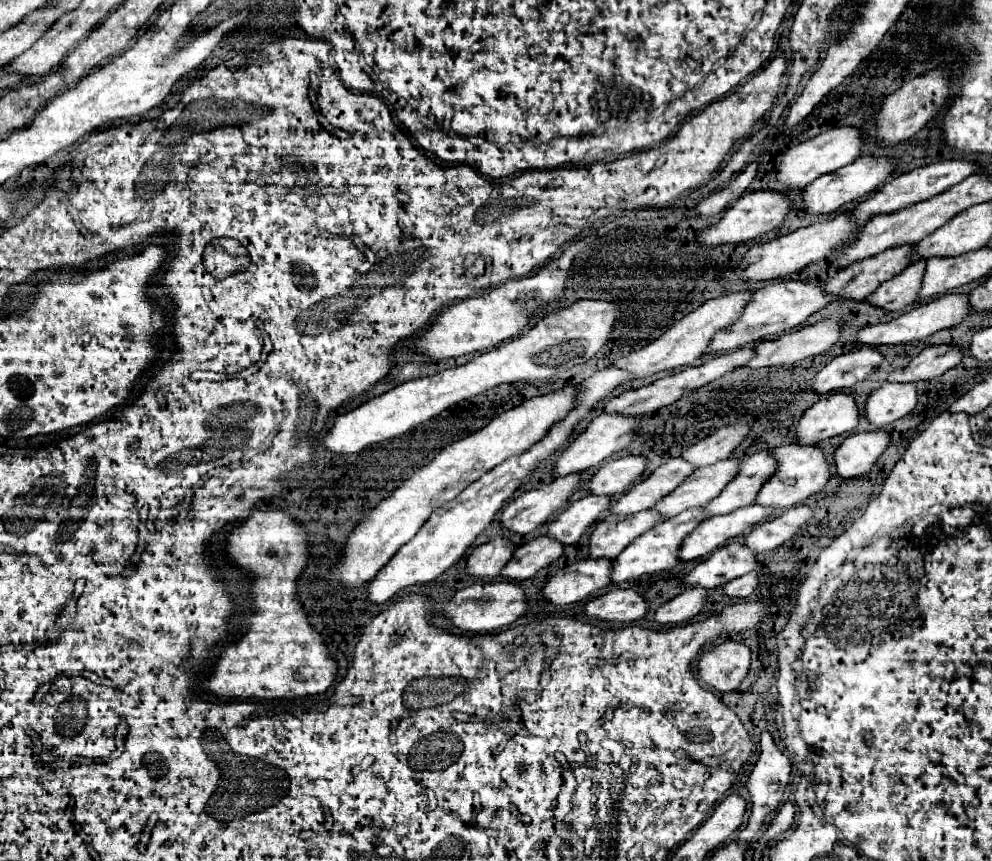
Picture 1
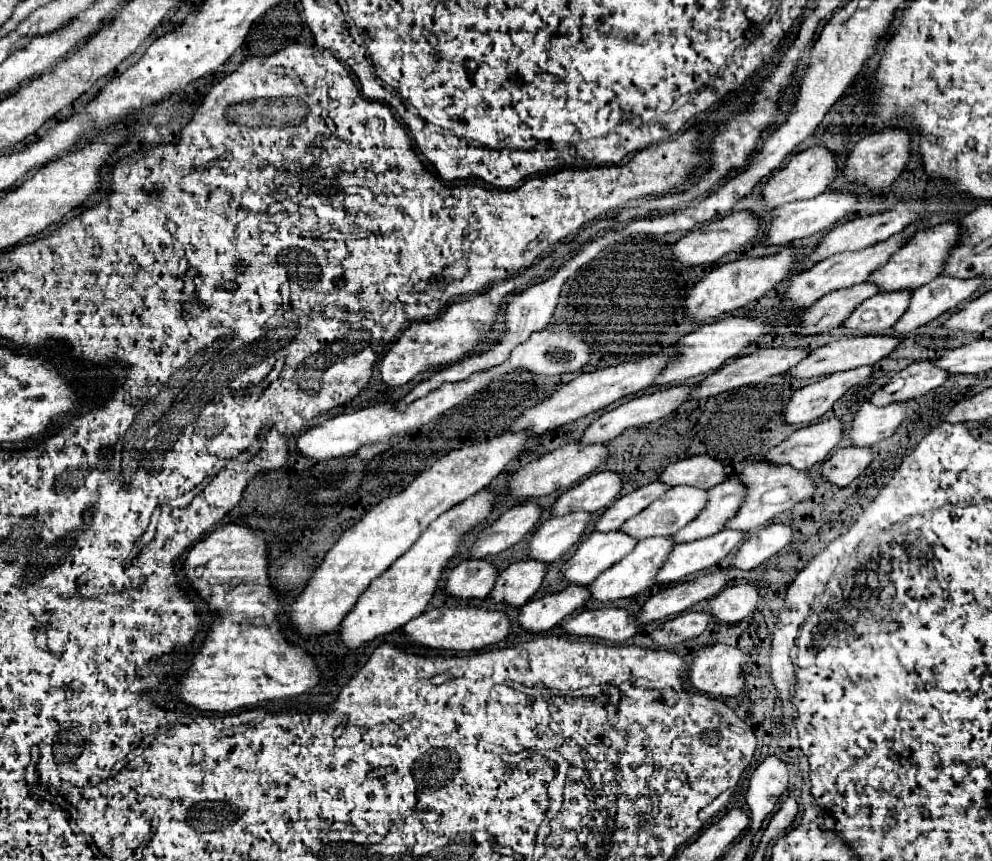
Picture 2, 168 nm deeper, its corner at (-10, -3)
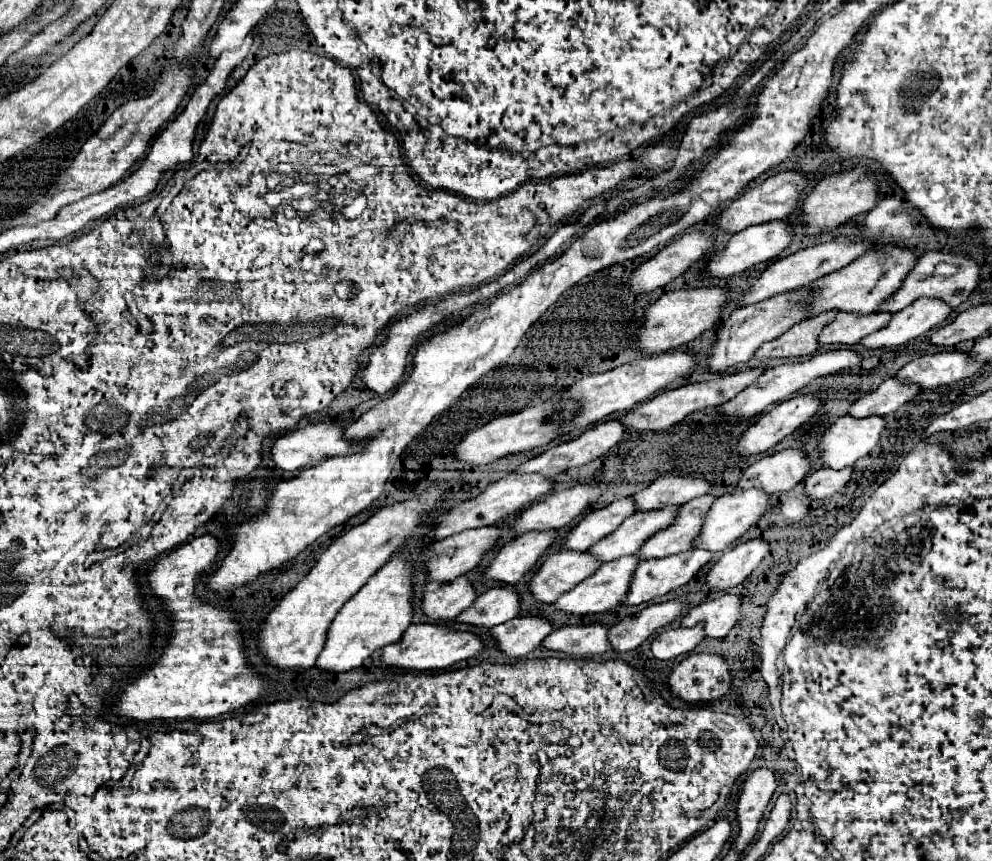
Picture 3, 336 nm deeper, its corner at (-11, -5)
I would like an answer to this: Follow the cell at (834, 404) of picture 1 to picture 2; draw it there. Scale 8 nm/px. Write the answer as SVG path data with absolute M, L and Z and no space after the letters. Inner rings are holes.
M828 418L818 424L808 424L782 444L772 448L762 460L774 466L792 466L794 470L808 470L822 462L842 440L842 424L838 418Z

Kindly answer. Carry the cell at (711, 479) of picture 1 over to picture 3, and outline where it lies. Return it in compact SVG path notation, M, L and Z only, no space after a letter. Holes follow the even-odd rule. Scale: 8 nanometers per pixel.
M659 508L659 512L635 512L613 534L599 540L591 548L591 552L601 562L611 562L625 554L635 554L639 552L639 544L643 544L647 536L653 536L655 532L667 528L667 524L675 522L675 516L679 516L679 508Z

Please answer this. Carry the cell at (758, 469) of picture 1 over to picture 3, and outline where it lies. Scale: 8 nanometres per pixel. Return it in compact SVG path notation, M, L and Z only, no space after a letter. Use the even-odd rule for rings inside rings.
M713 494L699 496L679 510L679 518L669 528L651 536L639 550L643 560L663 558L679 552L687 552L695 548L695 536L699 536L699 528L703 528L703 516L707 516L707 508L715 502Z

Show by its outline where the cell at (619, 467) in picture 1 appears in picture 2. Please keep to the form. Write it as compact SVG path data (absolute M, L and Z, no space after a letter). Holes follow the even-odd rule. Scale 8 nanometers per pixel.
M598 472L566 490L552 506L552 516L566 516L578 510L596 514L606 510L620 494L622 480L614 472Z

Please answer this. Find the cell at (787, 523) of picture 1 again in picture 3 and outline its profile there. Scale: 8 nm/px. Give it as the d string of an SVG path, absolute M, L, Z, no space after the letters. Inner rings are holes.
M763 538L747 540L733 550L727 550L705 574L705 580L711 588L731 588L741 584L771 552L769 542Z

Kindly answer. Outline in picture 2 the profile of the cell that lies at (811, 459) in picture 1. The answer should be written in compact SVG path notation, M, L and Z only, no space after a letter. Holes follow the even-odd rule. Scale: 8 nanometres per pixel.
M764 462L748 464L740 472L740 482L746 488L746 498L744 498L738 514L734 518L730 518L724 524L724 528L742 530L742 532L752 532L752 530L766 526L774 516L794 508L804 498L810 498L816 490L808 472L796 472L796 470L790 470L790 466L764 466Z

